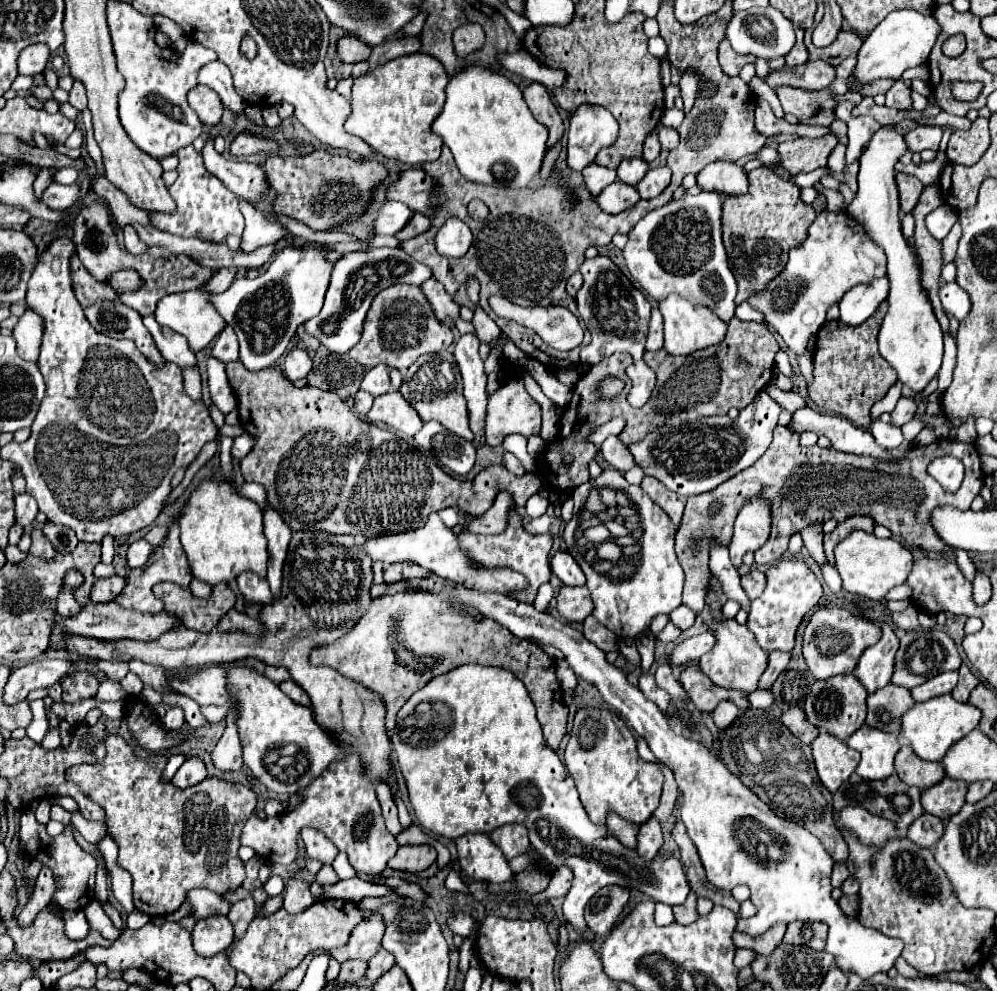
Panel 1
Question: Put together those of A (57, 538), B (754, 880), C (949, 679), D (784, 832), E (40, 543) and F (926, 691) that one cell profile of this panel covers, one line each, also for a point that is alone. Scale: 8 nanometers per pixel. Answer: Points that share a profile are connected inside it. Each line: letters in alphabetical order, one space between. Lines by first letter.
A
B D
C F
E

